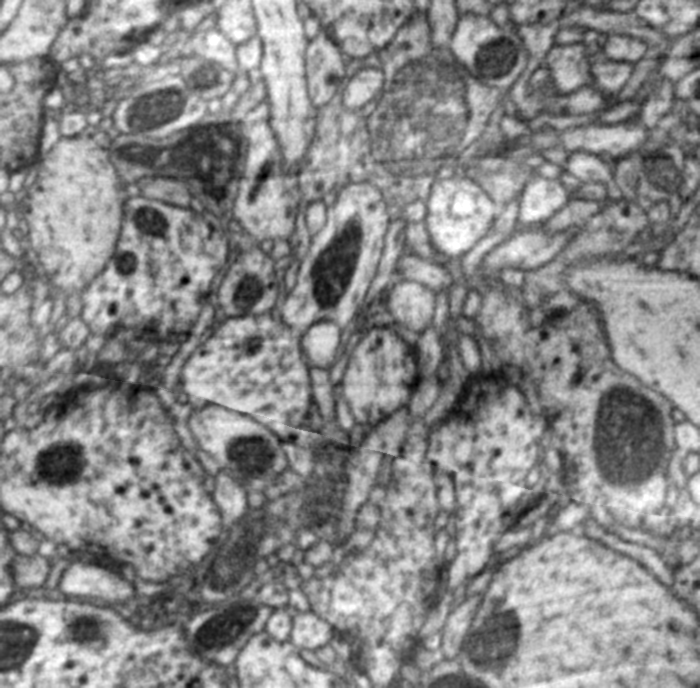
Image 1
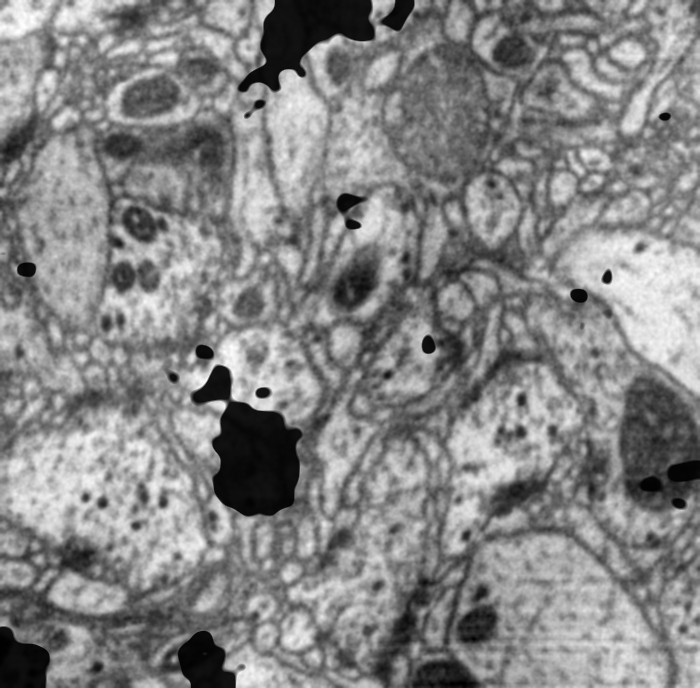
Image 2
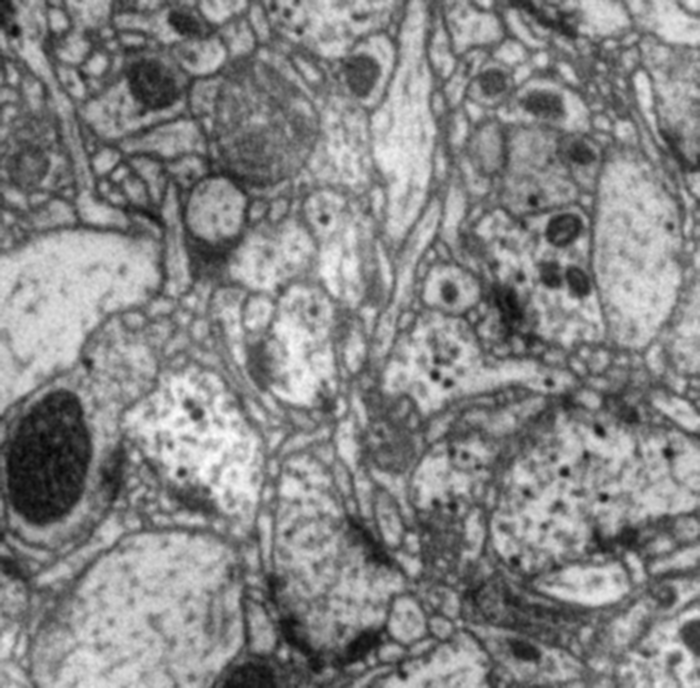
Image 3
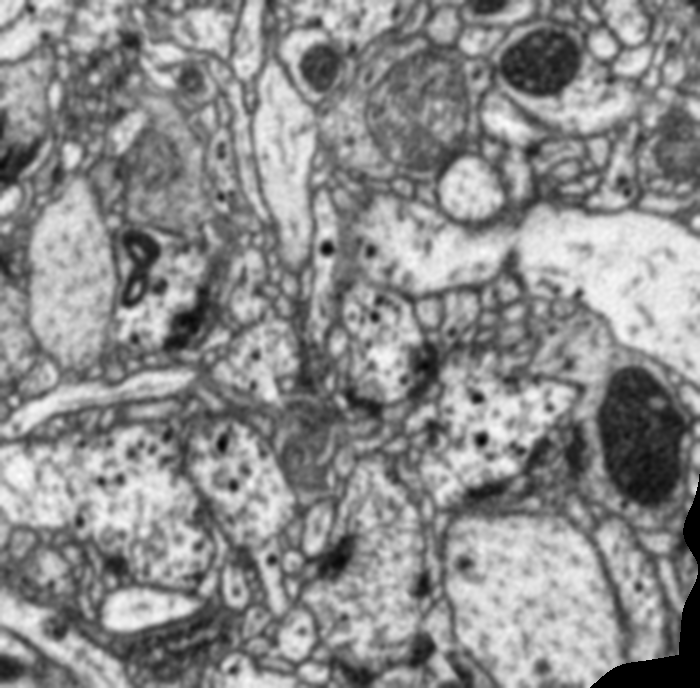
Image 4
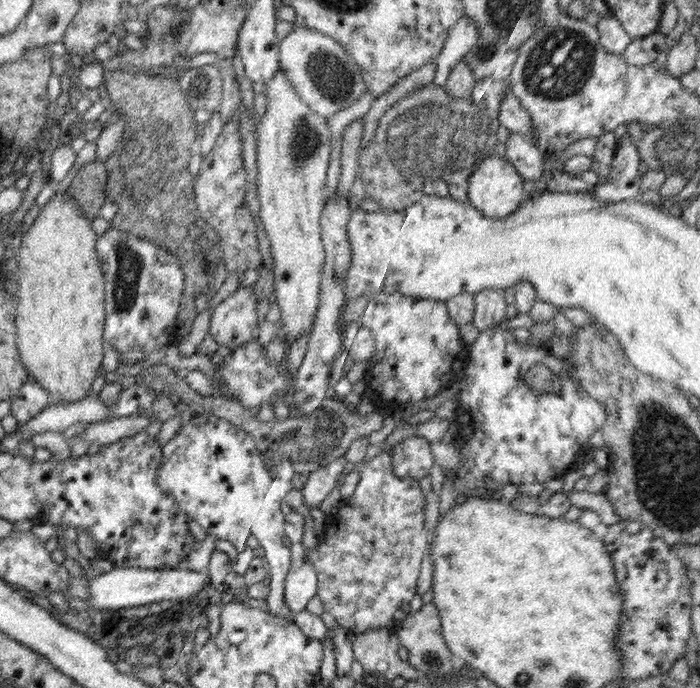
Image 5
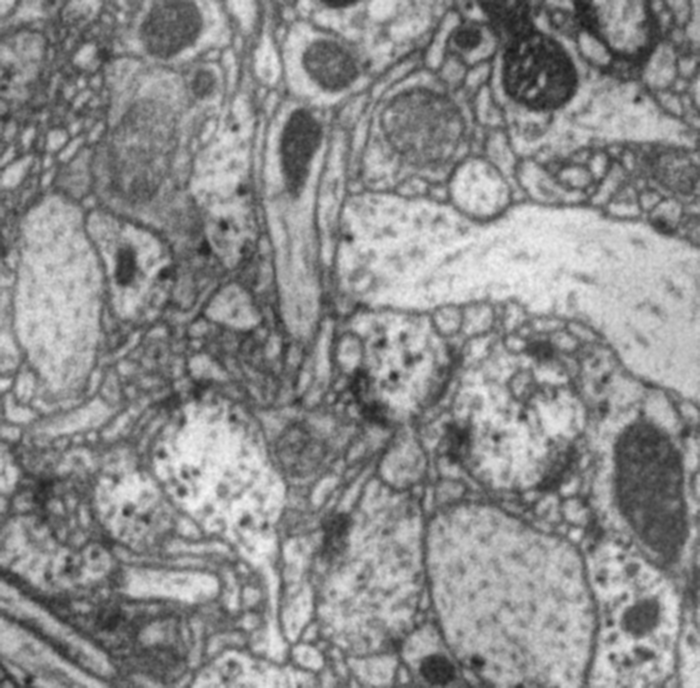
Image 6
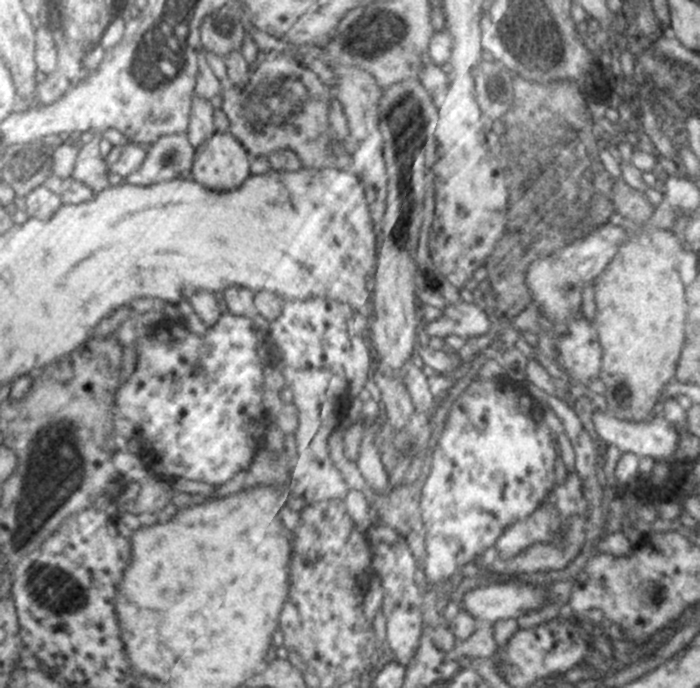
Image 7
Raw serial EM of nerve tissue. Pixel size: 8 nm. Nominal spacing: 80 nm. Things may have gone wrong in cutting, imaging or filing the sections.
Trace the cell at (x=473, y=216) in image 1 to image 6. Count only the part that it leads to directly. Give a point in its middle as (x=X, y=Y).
(x=476, y=188)

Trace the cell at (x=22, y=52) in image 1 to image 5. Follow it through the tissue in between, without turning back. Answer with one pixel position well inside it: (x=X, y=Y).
(x=56, y=4)

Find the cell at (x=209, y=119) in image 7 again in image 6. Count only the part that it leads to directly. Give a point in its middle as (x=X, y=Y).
(x=497, y=151)

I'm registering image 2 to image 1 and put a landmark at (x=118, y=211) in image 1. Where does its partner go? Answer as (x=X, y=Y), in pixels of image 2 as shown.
(x=110, y=213)

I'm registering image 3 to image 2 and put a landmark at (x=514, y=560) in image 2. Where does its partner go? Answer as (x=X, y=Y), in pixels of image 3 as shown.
(x=180, y=559)

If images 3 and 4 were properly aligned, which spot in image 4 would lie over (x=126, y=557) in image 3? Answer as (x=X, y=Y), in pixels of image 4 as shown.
(x=567, y=539)

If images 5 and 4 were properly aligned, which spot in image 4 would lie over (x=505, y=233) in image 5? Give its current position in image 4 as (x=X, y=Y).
(x=482, y=234)

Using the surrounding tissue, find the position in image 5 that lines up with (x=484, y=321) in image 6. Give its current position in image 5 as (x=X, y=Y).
(x=497, y=311)

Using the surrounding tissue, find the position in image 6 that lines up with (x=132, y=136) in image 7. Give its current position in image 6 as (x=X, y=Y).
(x=569, y=150)

